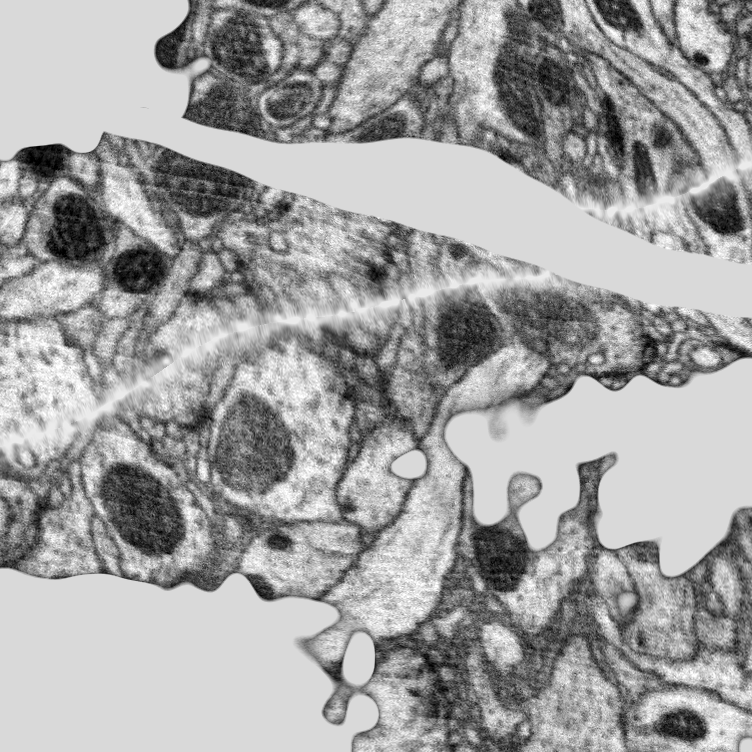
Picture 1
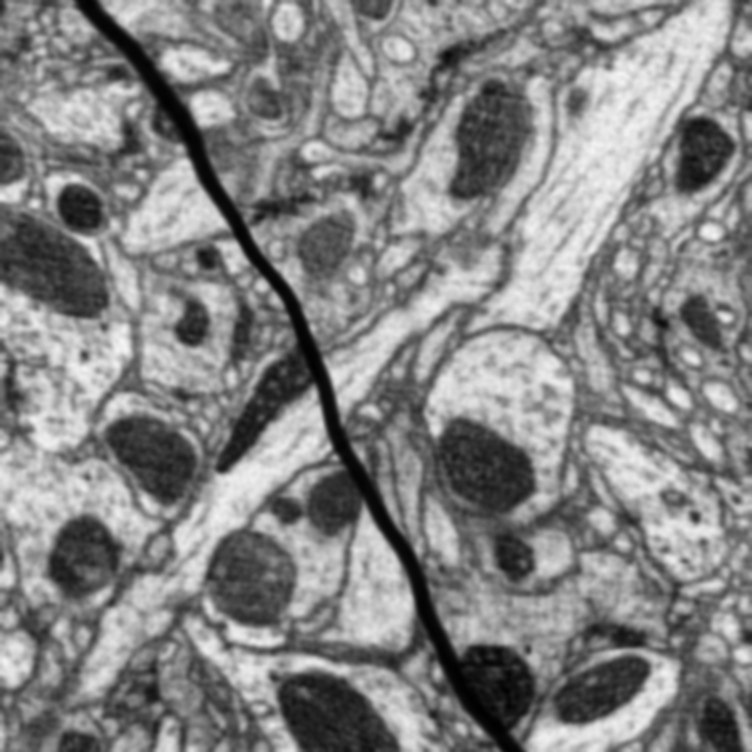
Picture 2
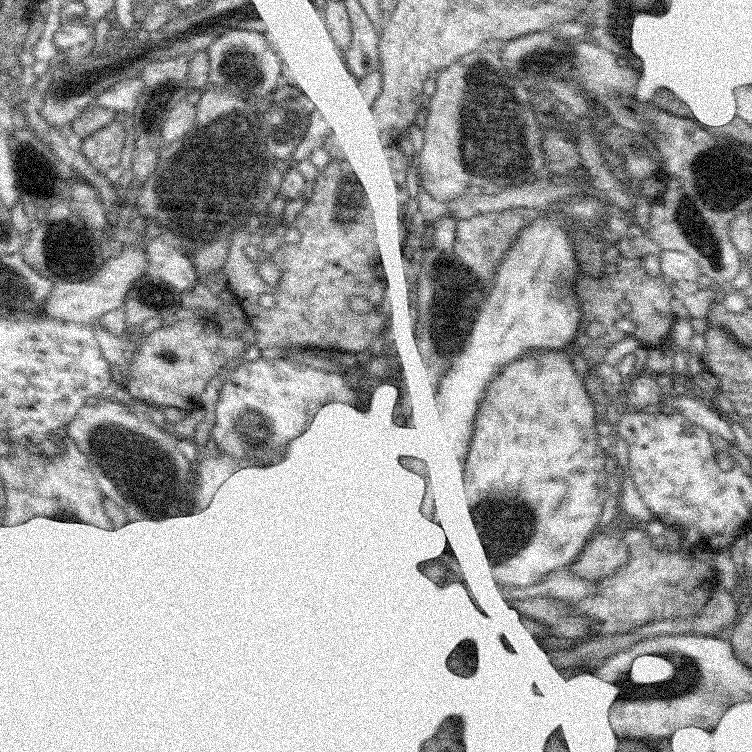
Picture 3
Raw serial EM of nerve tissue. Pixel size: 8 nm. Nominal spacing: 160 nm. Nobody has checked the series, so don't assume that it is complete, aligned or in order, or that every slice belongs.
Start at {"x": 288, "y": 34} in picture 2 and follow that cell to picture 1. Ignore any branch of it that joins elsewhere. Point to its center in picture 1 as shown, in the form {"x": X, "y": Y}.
{"x": 315, "y": 20}

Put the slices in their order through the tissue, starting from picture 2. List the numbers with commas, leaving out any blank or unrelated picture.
2, 3, 1

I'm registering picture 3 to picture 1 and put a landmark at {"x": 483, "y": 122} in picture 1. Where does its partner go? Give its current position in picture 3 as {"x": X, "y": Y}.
{"x": 458, "y": 173}

